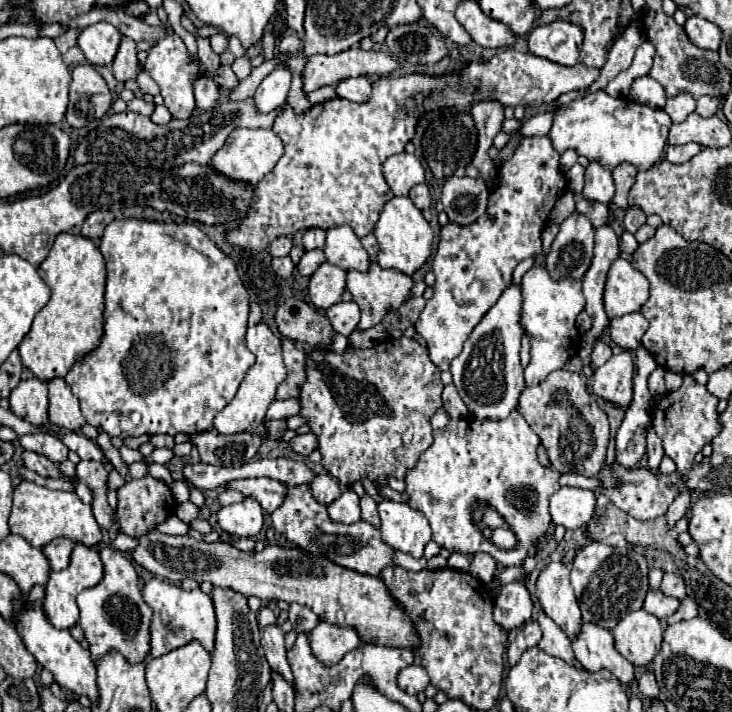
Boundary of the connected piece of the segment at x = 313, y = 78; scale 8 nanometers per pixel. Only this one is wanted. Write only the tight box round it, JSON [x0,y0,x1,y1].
[303,44,399,94]

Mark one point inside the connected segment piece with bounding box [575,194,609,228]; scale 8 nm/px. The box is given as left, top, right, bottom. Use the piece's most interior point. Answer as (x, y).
(598, 213)

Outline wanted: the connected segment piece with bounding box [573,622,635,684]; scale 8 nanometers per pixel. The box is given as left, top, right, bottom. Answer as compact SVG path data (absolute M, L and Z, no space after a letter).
M583 624L581 634L573 640L573 652L587 672L599 672L607 668L621 684L635 682L633 664L619 656L613 646L611 632L599 628L597 624Z

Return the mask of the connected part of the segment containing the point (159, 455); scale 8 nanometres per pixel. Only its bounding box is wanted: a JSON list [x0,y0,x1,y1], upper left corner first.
[145,448,173,464]

